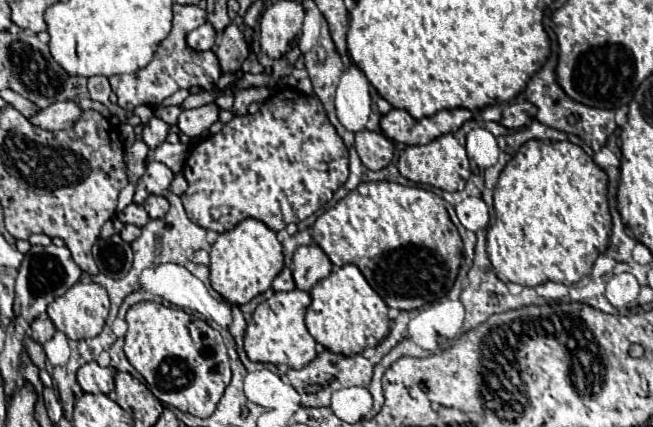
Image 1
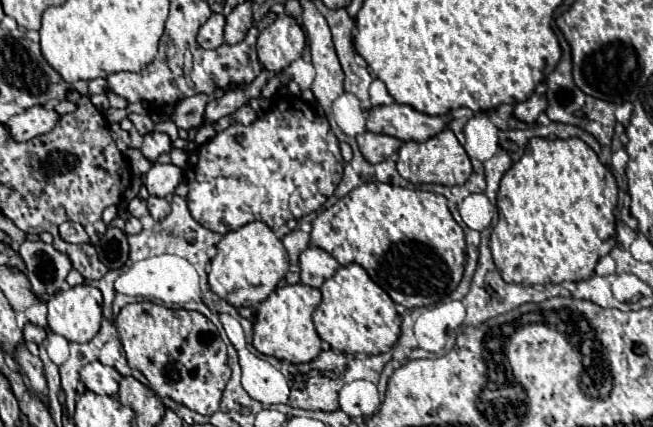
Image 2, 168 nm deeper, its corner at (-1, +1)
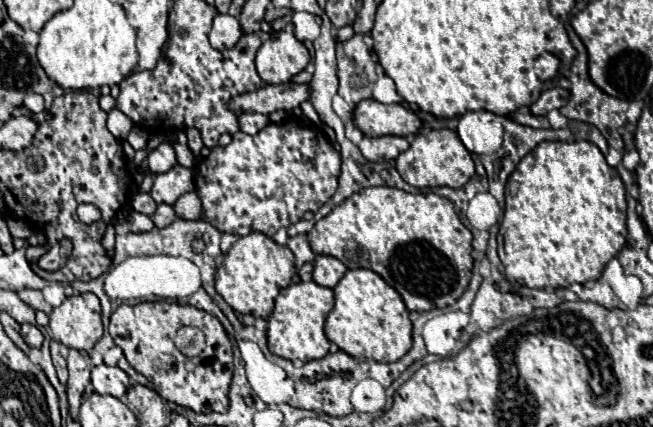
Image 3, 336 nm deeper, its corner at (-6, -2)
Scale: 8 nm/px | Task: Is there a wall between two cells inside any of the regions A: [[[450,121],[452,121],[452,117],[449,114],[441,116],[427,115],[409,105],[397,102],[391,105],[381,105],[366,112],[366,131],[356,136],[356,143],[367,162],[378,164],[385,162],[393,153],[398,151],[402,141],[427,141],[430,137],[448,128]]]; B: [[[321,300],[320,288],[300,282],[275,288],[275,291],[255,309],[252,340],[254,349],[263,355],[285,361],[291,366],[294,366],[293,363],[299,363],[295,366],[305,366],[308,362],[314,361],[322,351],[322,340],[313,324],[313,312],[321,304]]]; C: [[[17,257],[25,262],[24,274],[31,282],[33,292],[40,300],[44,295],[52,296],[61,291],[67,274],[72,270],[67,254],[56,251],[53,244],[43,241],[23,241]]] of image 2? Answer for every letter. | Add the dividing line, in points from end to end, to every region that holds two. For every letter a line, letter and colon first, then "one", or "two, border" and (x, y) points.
A: two, border (366, 130), (388, 134), (402, 140)
B: one
C: one

